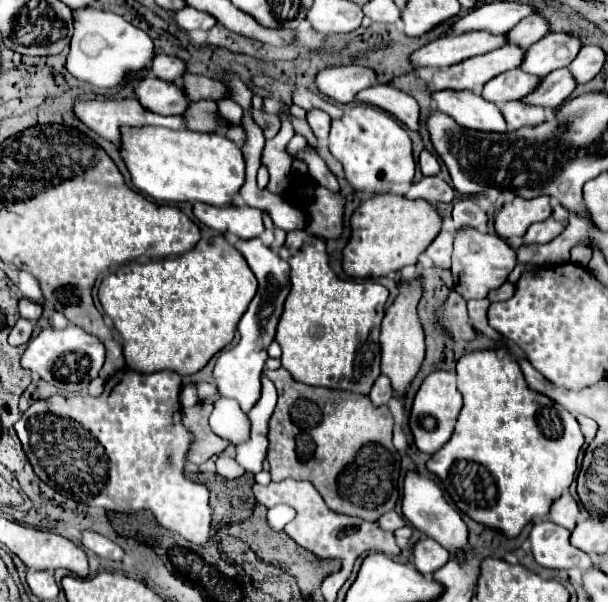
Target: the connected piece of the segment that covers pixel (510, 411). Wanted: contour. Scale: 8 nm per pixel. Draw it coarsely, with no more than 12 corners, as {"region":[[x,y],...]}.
{"region":[[468,352],[464,406],[426,462],[514,538],[572,484],[574,414],[510,354]]}

